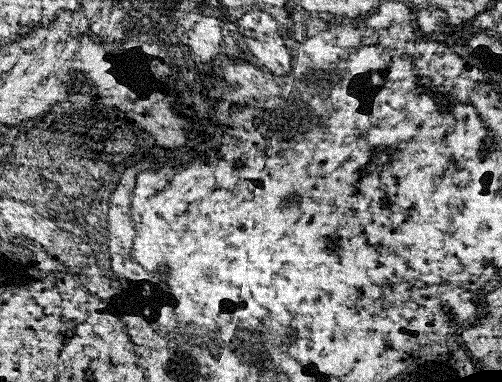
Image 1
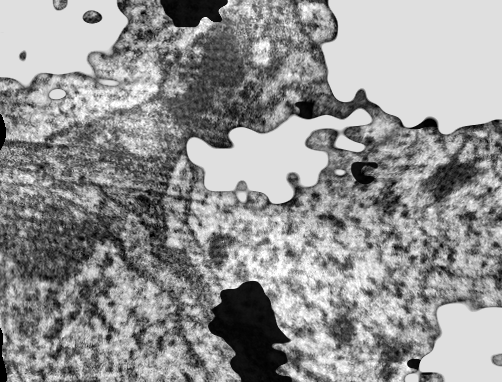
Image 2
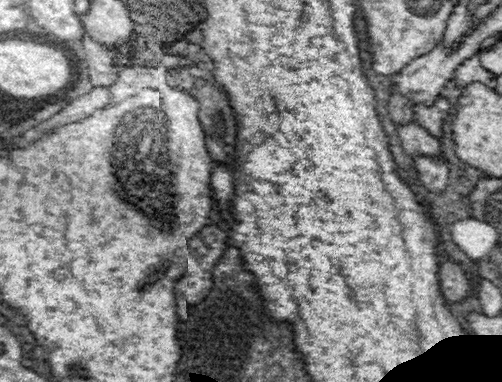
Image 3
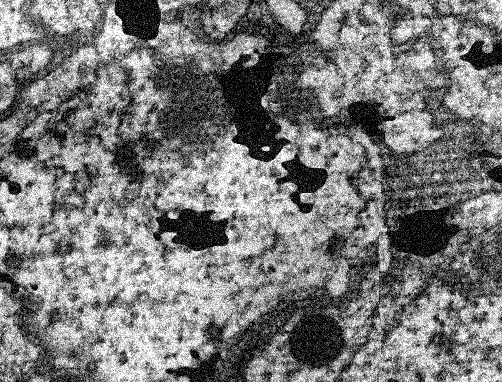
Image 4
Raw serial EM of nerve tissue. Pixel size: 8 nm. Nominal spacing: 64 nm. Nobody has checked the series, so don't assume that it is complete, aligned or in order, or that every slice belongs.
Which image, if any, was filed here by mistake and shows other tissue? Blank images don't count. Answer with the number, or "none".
3

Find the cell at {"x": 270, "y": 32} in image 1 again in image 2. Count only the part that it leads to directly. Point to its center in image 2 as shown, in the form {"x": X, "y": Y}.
{"x": 319, "y": 20}

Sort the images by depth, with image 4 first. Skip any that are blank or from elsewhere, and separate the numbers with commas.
4, 1, 2

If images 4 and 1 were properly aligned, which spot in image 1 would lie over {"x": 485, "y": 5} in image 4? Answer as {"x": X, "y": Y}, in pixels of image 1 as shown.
{"x": 28, "y": 1}

